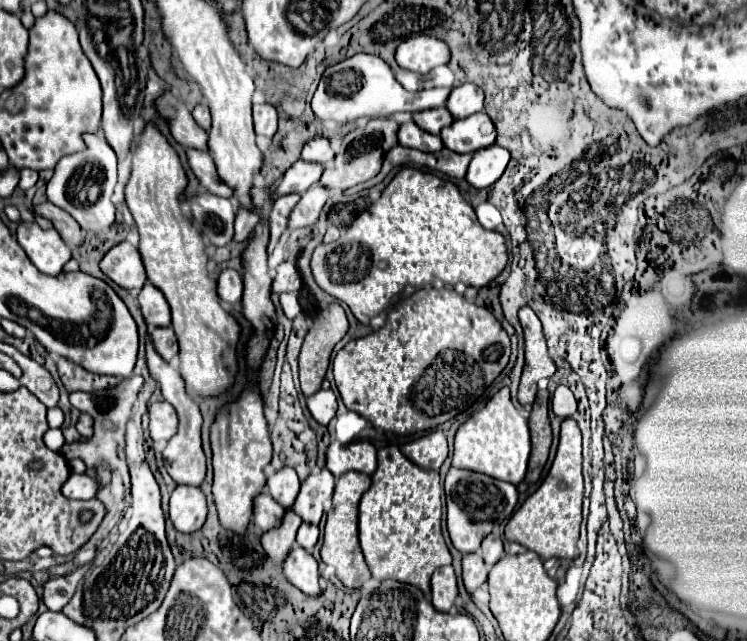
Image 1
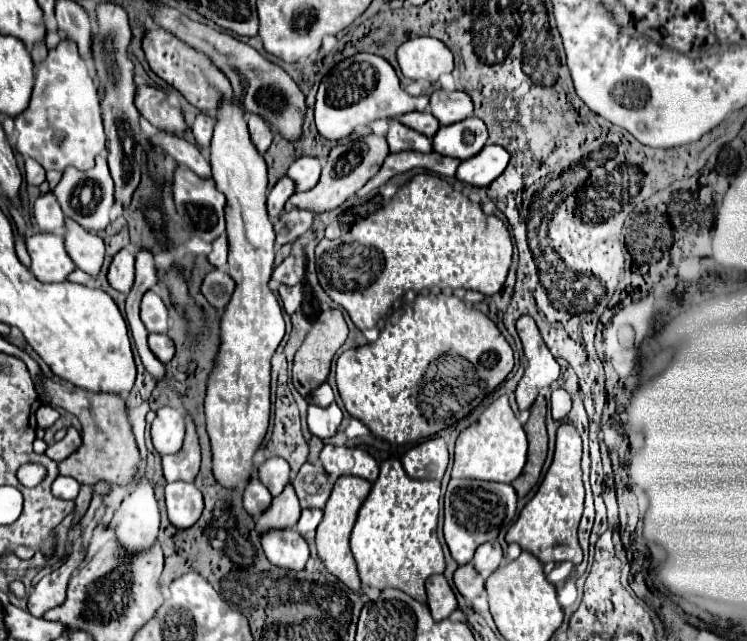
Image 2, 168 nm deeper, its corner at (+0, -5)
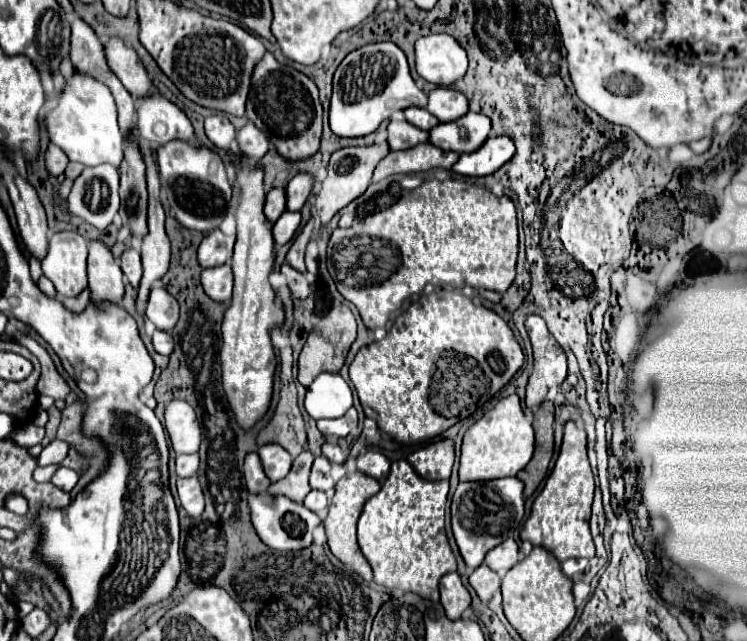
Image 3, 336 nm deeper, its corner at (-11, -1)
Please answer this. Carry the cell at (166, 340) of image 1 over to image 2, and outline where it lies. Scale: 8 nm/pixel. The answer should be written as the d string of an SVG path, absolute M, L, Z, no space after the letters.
M150 333L148 335L148 345L150 345L150 351L162 361L162 363L168 363L174 355L174 343L172 339L168 339L168 335L158 335L158 333Z

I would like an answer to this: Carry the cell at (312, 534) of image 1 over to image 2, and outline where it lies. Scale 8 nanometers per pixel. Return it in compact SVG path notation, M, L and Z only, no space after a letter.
M302 509L302 515L300 515L300 521L296 523L296 529L302 535L306 535L308 531L314 531L320 521L322 521L322 509Z

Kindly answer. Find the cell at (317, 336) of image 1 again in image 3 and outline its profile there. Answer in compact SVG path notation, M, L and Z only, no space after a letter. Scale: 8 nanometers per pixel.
M339 305L339 307L331 309L325 317L321 317L319 323L309 333L307 343L299 355L299 377L297 377L299 383L309 387L309 383L315 379L315 375L321 375L325 371L339 373L355 337L357 337L357 323L355 323L355 317L347 305Z

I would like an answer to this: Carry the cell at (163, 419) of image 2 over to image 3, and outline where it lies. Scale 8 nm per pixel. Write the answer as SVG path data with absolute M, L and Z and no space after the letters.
M173 399L165 409L165 429L175 453L197 453L201 443L201 425L187 401Z

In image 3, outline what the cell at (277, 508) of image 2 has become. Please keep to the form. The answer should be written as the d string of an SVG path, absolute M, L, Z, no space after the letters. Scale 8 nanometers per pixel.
M309 451L301 453L293 461L291 473L285 479L281 479L269 487L269 495L287 495L287 499L291 499L293 503L303 503L303 499L311 491L311 487L309 487L311 463L313 463L313 455Z

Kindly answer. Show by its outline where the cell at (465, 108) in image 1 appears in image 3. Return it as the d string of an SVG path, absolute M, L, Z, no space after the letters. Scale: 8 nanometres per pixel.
M437 87L429 93L429 105L427 111L435 115L439 121L455 121L469 113L469 101L467 97L451 87Z

